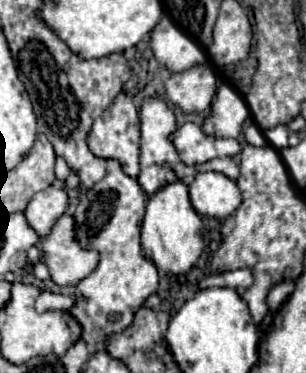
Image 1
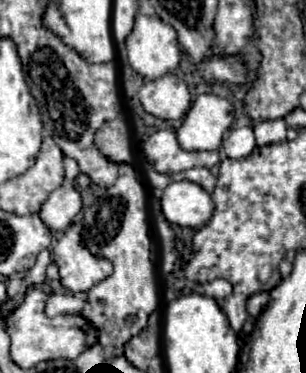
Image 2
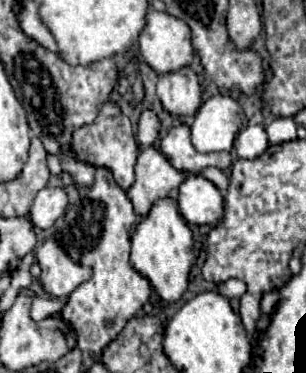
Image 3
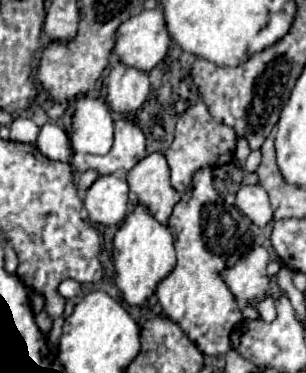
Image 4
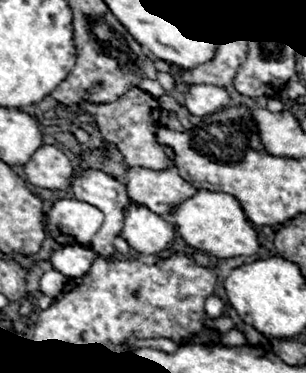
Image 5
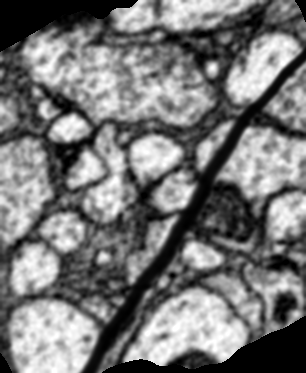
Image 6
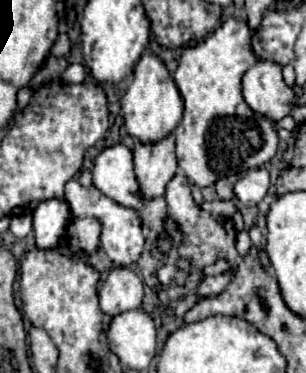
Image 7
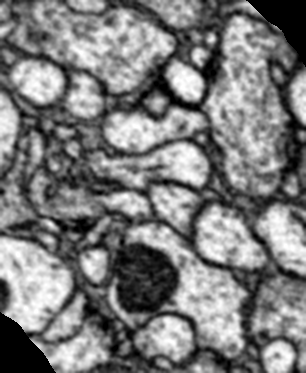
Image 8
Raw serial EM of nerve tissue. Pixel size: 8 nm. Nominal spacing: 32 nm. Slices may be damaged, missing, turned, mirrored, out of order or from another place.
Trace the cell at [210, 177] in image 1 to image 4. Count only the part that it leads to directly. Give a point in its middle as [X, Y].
[106, 200]

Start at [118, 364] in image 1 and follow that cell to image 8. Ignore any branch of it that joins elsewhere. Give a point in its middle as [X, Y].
[279, 357]

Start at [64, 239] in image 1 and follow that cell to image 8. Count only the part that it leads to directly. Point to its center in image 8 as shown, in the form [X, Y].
[172, 336]

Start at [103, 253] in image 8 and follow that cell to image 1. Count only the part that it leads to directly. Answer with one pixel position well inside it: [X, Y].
[44, 208]

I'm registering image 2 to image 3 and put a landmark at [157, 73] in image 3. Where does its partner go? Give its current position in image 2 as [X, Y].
[141, 75]

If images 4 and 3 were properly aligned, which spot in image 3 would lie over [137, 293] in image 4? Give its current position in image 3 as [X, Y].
[168, 293]

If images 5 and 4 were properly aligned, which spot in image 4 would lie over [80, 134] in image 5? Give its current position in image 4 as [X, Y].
[172, 100]

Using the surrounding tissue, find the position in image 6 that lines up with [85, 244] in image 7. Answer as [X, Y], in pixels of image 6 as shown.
[74, 173]

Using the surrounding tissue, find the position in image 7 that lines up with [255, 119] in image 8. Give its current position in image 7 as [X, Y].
[38, 143]

